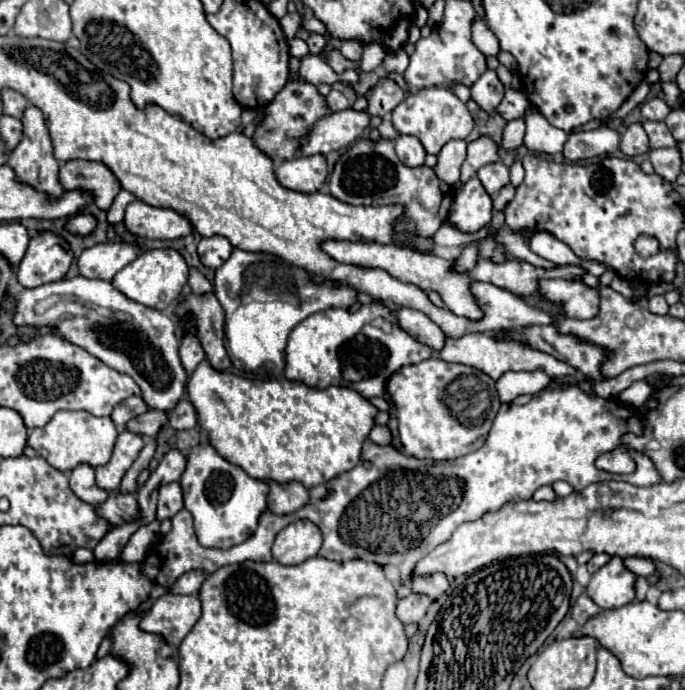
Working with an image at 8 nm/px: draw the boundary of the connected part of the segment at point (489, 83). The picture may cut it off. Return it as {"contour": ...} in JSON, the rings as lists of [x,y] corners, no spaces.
{"contour":[[[485,71],[471,87],[471,97],[473,101],[487,113],[495,111],[495,107],[501,103],[505,95],[505,87],[503,83],[499,81],[497,73],[495,71]]]}

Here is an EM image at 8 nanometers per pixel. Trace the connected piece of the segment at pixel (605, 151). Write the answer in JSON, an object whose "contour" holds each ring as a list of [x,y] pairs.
{"contour":[[[597,127],[593,131],[571,133],[563,147],[563,155],[571,161],[591,159],[597,155],[611,155],[619,149],[619,133],[609,127]]]}

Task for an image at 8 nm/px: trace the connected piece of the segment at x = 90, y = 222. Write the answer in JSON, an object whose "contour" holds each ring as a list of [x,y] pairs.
{"contour":[[[75,215],[73,219],[69,219],[67,223],[67,229],[71,233],[79,233],[79,235],[87,235],[95,229],[95,217],[93,215]]]}

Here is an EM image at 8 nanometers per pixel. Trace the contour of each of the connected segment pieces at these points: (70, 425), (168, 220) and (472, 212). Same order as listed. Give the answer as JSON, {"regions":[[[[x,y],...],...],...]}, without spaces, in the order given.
{"regions":[[[[57,411],[45,427],[39,427],[29,435],[27,443],[55,469],[71,471],[77,463],[89,463],[91,467],[109,463],[117,435],[119,431],[111,417],[95,417],[87,411]]],[[[133,201],[127,205],[125,225],[131,233],[149,239],[177,239],[193,231],[191,221],[165,207],[153,207],[145,201]]],[[[473,177],[457,193],[449,211],[449,221],[455,223],[457,229],[463,233],[477,233],[491,221],[491,215],[493,215],[491,197],[481,185],[481,181]]]]}

